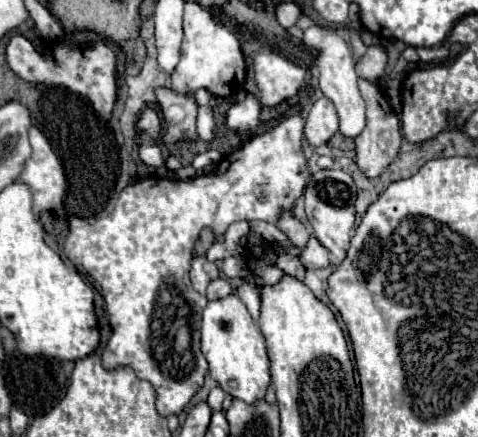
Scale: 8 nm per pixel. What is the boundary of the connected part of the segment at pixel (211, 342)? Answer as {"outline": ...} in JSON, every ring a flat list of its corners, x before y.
{"outline":[[236,294,208,302,202,312,202,354,210,364,210,376,220,388,248,404,264,398,270,384,270,360,264,336]]}

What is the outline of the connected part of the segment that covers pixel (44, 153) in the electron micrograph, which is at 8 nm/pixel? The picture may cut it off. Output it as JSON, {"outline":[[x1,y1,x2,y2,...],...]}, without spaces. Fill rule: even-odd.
{"outline":[[30,126,28,136,32,154,26,160,26,166,22,168,22,174,16,178,16,182,22,182,30,188,32,210,36,218,40,218,42,212,60,214,62,200,66,196,66,176,62,162,36,126]]}

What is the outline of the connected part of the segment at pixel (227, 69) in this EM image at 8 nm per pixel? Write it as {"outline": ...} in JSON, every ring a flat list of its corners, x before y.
{"outline":[[186,2,186,6,184,6,182,56,180,56,180,62,176,66,176,72,172,74,172,86,174,86,174,90,178,94,192,94,198,88,206,88,214,96,228,98,228,96,236,94,244,86,244,78,246,78,246,62,244,62,240,38,234,32,230,32,224,24,220,24,208,8,202,8,198,2]]}

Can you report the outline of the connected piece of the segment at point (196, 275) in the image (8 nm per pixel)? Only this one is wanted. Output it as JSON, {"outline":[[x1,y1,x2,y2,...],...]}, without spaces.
{"outline":[[194,256,192,258,192,268,190,268,190,280,196,292,204,294,206,286,210,280,218,278,218,268,214,262,208,262,206,256]]}

